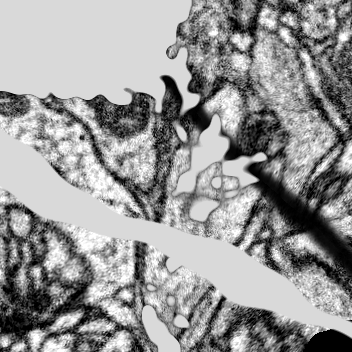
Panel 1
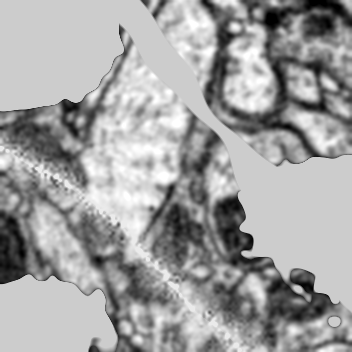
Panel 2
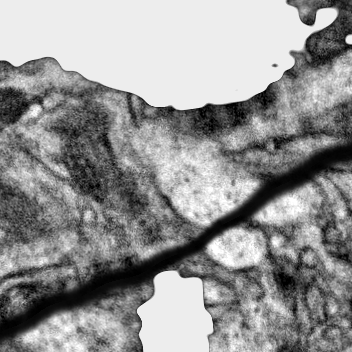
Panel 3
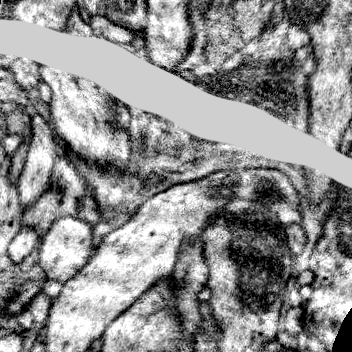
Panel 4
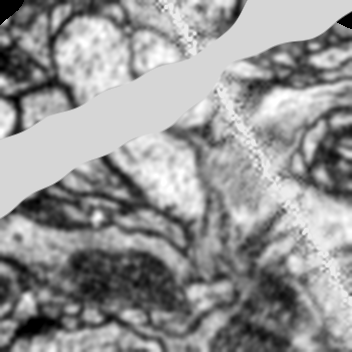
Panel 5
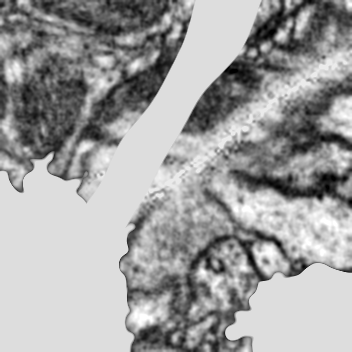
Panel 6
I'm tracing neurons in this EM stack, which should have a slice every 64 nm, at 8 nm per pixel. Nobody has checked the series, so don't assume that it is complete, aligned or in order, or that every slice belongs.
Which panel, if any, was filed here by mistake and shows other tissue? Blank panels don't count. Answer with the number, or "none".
none

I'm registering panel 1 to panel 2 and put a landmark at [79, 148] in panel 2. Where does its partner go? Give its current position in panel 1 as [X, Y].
[254, 203]

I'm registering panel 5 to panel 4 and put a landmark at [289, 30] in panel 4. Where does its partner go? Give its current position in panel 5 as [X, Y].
[308, 350]

